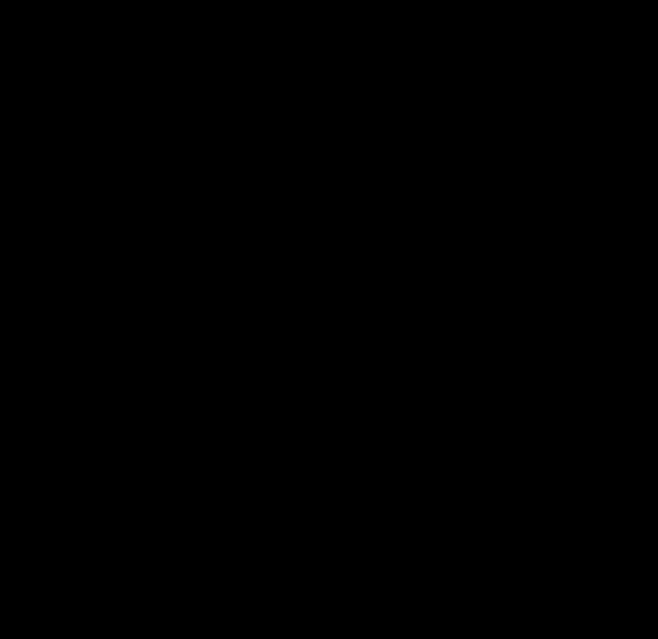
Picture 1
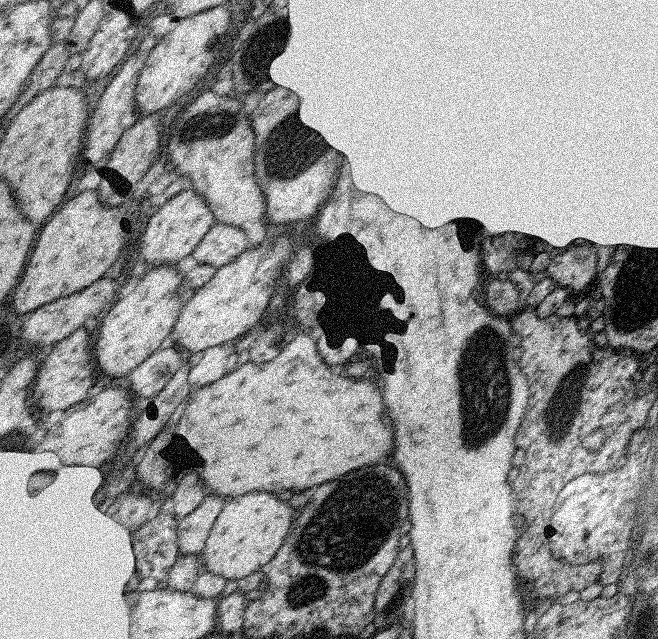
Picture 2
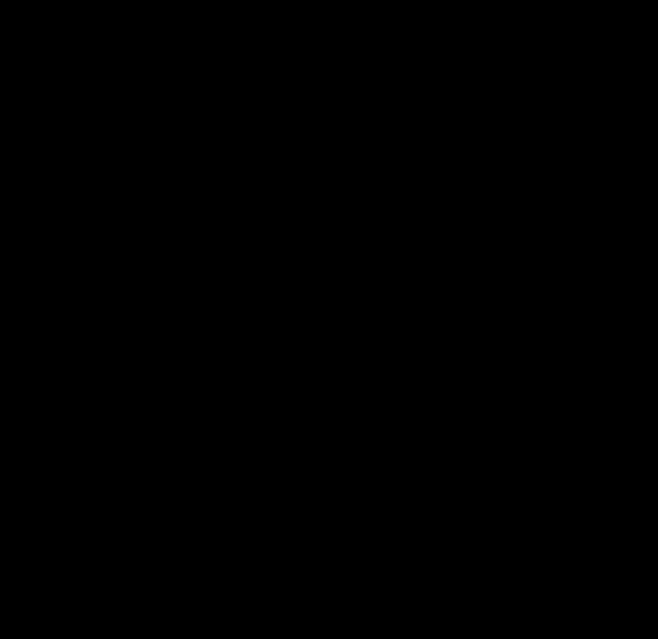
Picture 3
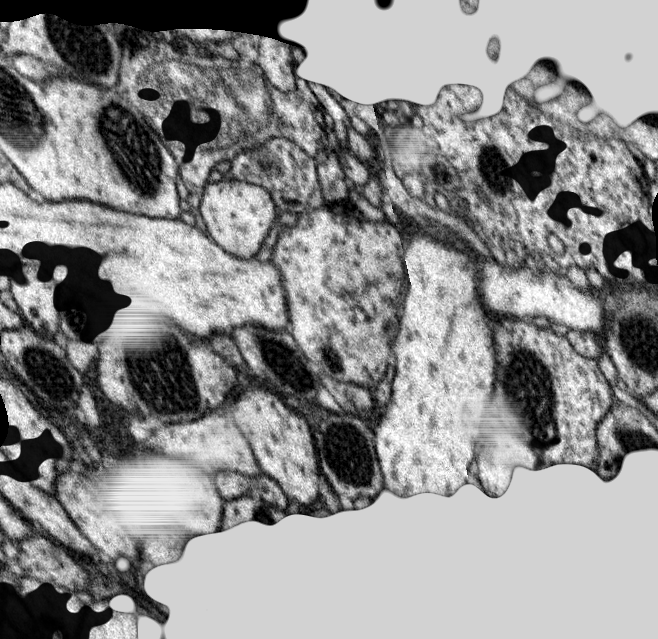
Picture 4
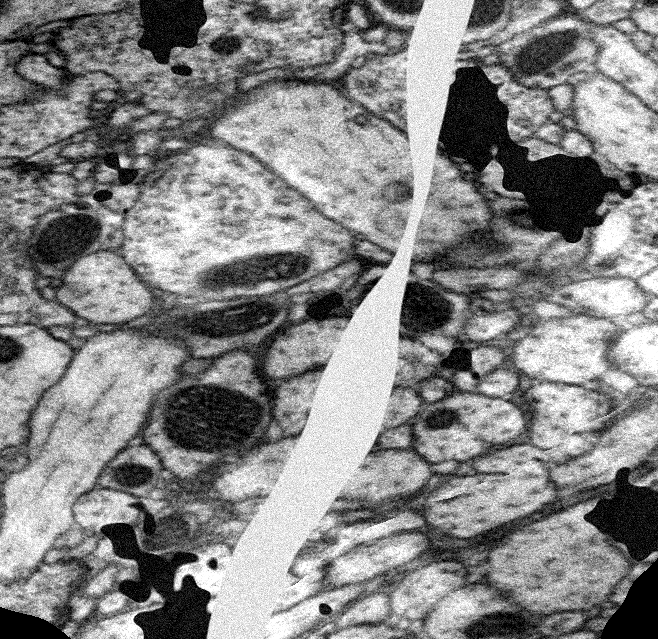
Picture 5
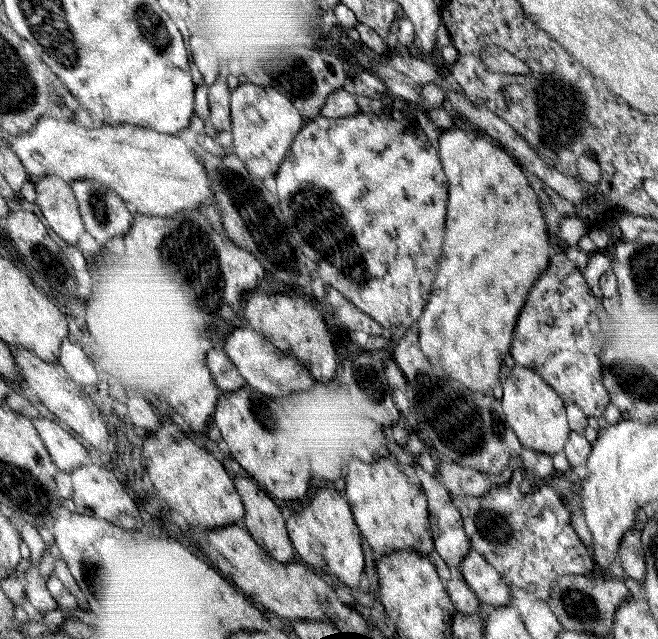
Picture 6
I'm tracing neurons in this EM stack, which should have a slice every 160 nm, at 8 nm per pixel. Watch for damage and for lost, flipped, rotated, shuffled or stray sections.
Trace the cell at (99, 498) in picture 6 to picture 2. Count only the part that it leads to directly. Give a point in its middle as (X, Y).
(114, 34)

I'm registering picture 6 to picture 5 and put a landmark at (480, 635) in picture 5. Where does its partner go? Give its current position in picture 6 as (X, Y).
(65, 549)

